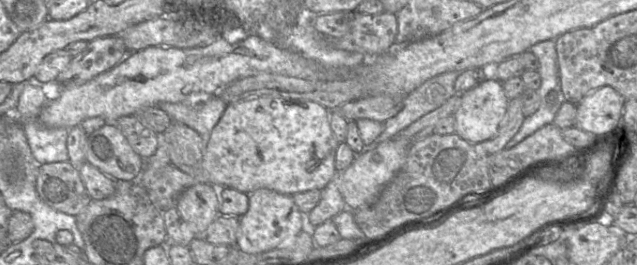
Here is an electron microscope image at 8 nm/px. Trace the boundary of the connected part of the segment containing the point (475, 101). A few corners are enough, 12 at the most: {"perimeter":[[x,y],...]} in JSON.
{"perimeter":[[484,79],[462,94],[455,133],[471,143],[496,135],[509,102]]}

